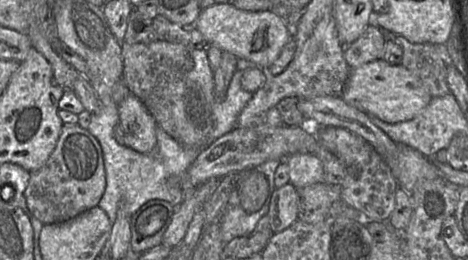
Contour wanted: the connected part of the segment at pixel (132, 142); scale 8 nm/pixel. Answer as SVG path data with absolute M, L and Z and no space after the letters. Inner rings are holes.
M130 92L118 105L118 110L116 140L141 153L153 151L157 144L157 123L141 100Z

